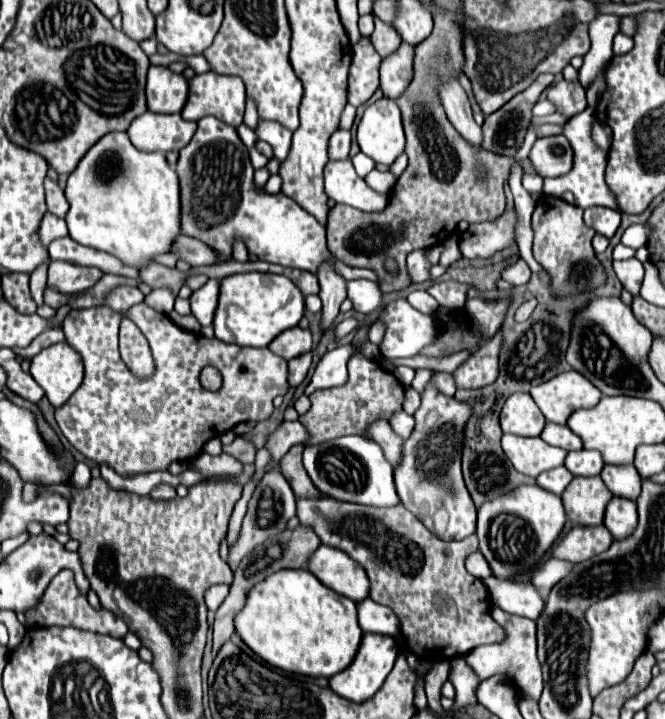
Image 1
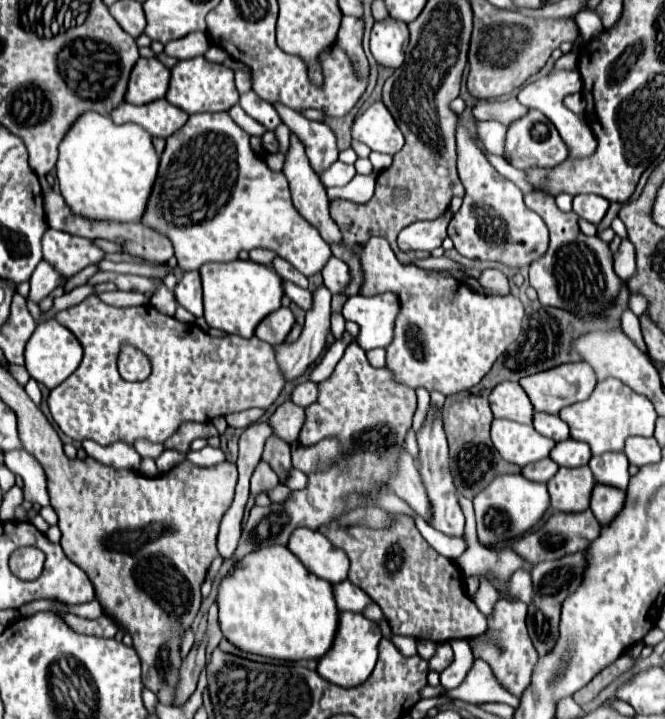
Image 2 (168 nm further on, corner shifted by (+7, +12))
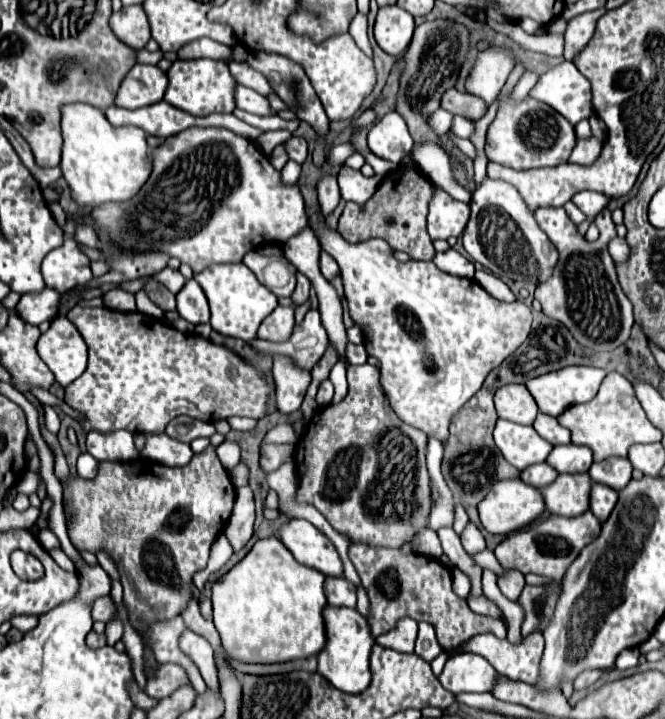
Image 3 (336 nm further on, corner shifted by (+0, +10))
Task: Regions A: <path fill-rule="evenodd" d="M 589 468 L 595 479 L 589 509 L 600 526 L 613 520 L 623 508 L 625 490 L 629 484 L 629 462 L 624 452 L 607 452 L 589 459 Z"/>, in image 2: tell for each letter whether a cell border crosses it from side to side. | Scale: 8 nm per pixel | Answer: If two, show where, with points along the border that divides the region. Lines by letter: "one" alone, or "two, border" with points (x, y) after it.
A: two, border (596, 483), (619, 487), (623, 491)

